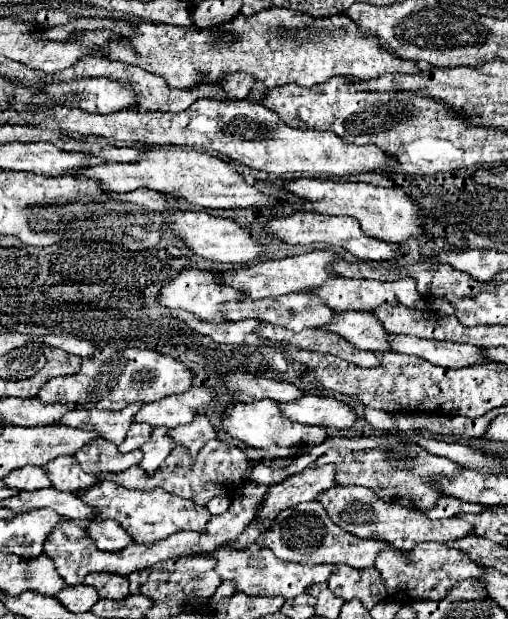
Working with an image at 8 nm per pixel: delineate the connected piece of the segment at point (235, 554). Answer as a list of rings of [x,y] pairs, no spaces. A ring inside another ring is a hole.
[[[257,543],[249,545],[247,549],[229,549],[229,547],[221,547],[217,551],[205,553],[199,551],[197,555],[201,557],[209,557],[209,559],[217,559],[215,565],[215,573],[221,577],[221,581],[229,581],[235,585],[235,591],[245,593],[249,597],[257,597],[257,595],[281,595],[285,599],[293,599],[301,593],[305,593],[313,583],[321,583],[327,581],[331,575],[331,565],[317,565],[317,567],[305,567],[301,563],[289,563],[289,561],[281,561],[277,559],[269,549],[259,547]]]

